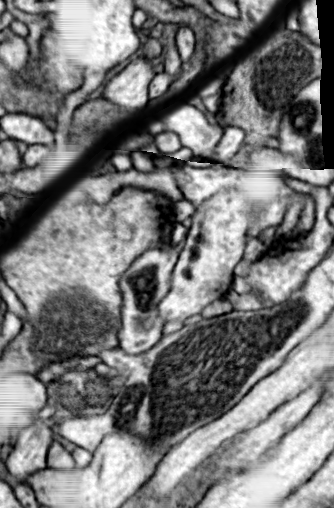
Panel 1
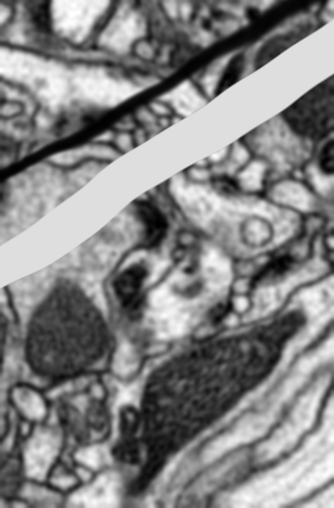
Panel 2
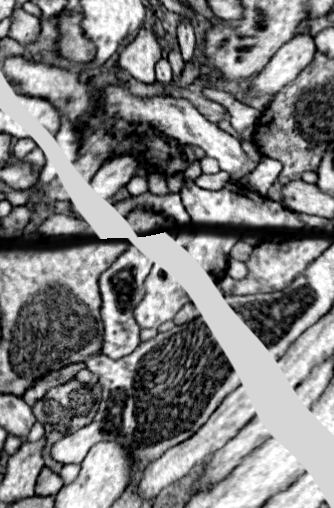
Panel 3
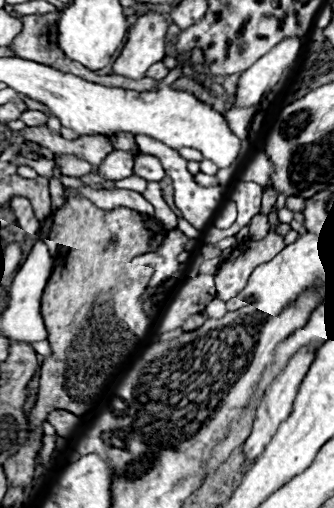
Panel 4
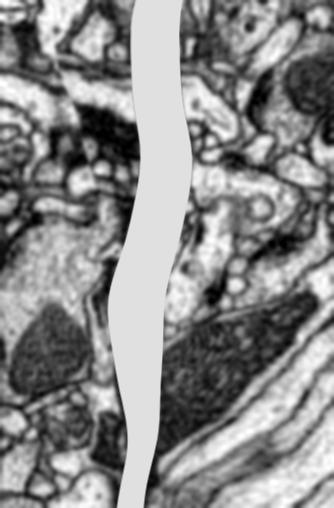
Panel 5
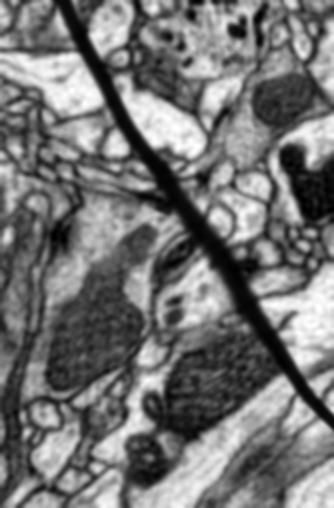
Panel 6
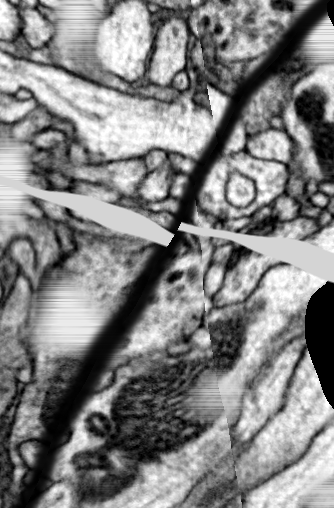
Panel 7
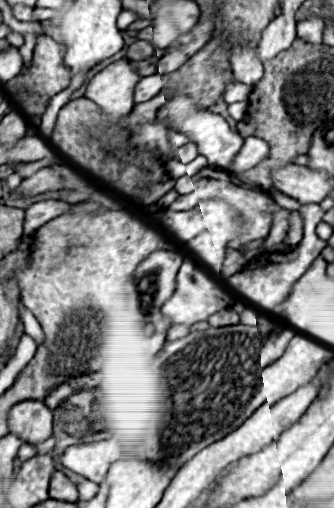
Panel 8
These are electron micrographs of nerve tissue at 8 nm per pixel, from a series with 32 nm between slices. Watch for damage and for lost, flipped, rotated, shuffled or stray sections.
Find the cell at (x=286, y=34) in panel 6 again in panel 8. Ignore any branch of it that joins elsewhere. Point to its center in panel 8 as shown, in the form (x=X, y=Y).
(x=312, y=31)

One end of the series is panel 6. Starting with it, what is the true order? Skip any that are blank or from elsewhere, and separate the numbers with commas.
6, 7, 4, 2, 5, 3, 1, 8

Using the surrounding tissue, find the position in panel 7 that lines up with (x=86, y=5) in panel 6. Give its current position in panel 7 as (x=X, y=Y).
(x=152, y=21)

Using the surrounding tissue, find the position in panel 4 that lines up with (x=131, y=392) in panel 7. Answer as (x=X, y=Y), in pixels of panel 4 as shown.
(x=149, y=376)

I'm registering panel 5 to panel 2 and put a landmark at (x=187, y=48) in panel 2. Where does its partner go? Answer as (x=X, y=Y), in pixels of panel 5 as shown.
(x=206, y=37)

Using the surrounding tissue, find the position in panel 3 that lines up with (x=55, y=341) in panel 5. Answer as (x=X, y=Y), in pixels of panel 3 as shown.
(x=57, y=315)

